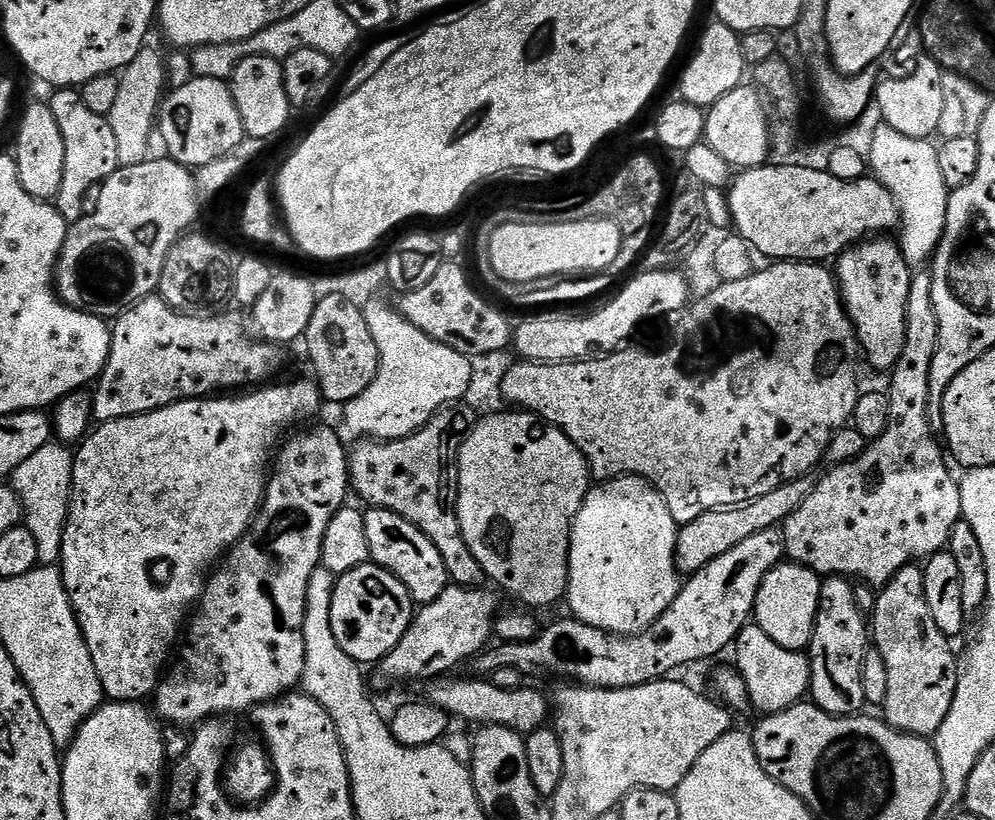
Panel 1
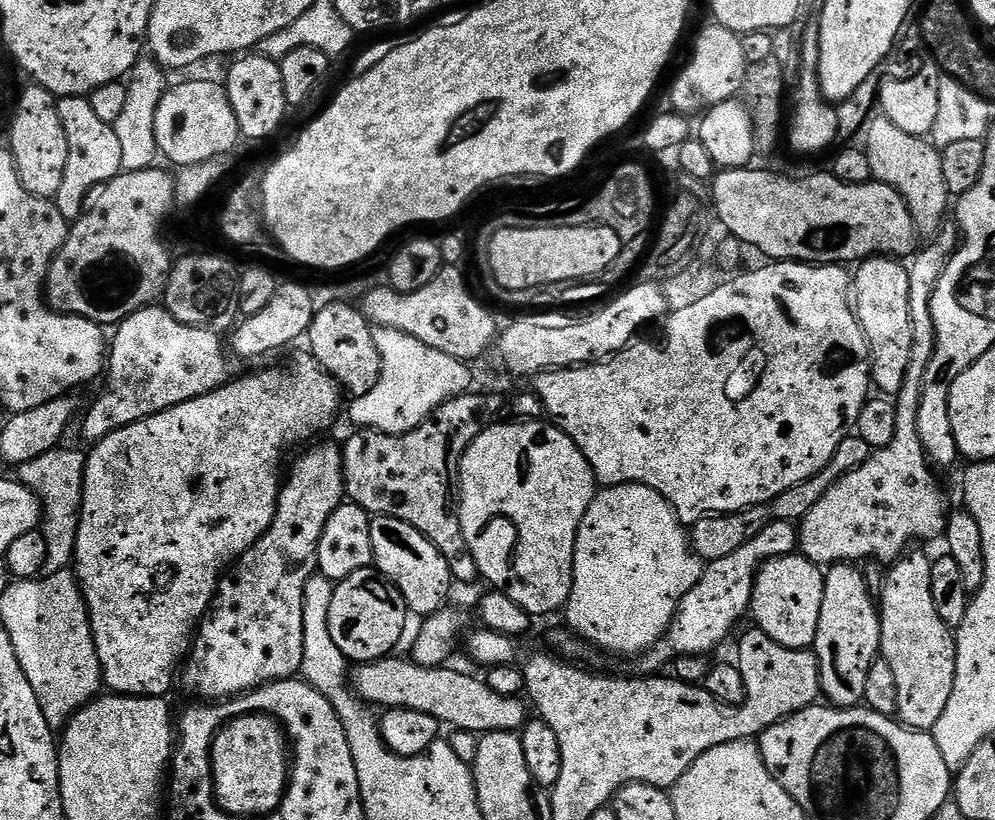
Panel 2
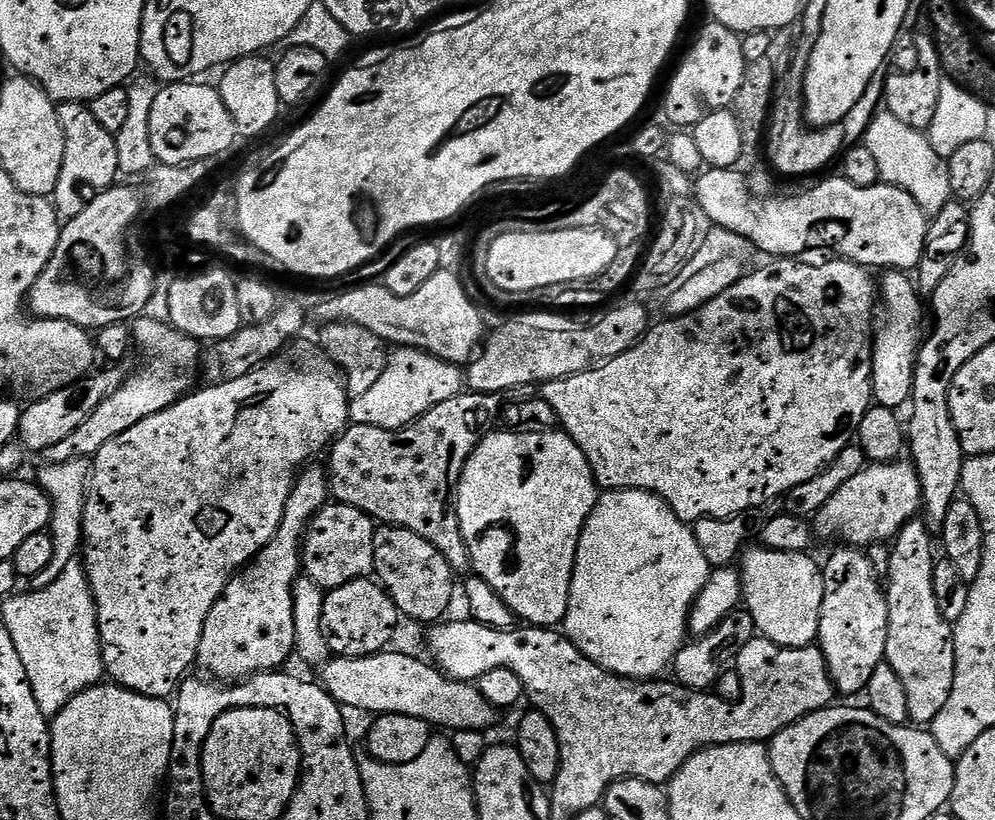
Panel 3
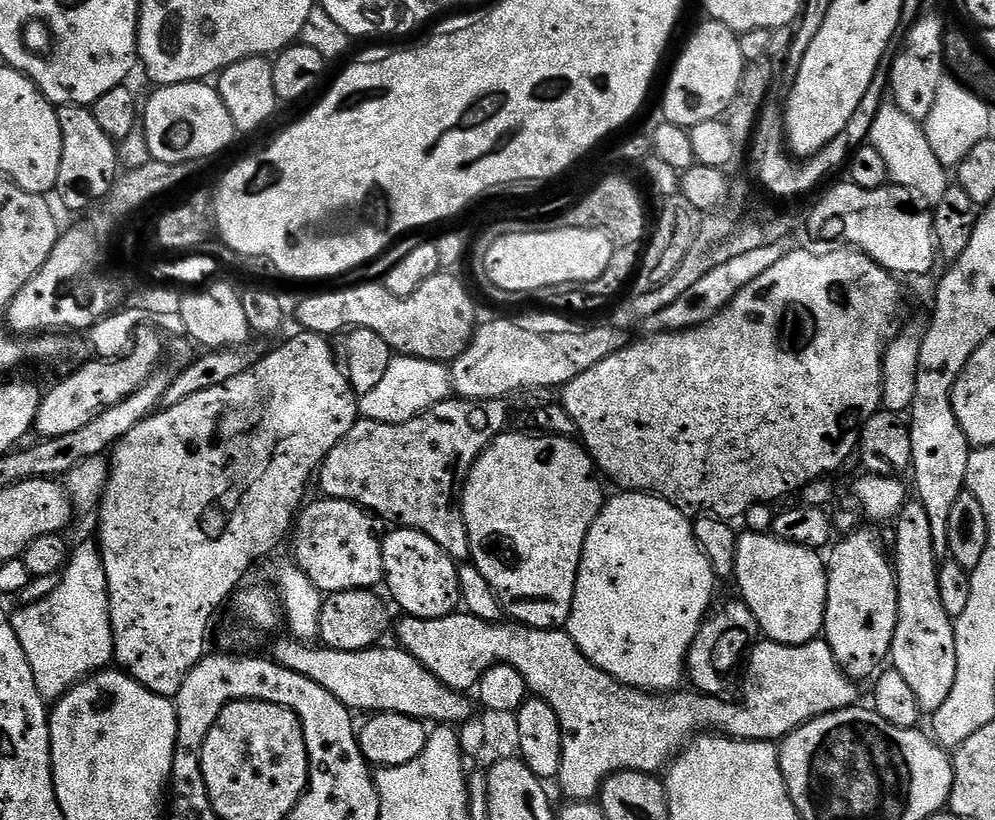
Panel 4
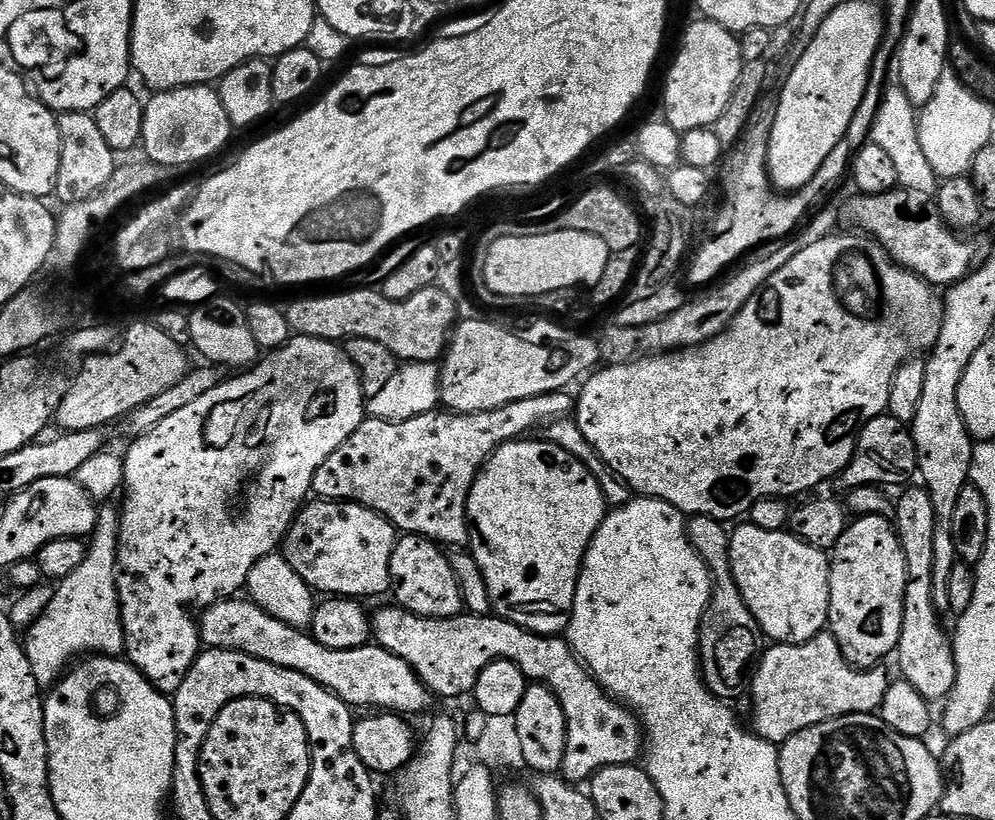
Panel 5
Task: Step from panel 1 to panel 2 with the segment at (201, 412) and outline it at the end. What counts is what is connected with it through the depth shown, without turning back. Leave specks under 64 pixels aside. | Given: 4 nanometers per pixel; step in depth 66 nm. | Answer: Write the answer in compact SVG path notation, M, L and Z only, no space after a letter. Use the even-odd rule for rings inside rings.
M311 358L296 360L284 369L264 368L261 372L252 372L249 376L242 377L241 380L233 379L223 388L215 388L210 394L194 398L190 402L182 402L164 412L155 412L153 416L147 416L144 420L110 433L93 447L96 449L92 454L90 452L90 456L92 460L96 459L100 468L89 467L84 477L83 500L76 522L74 575L80 583L84 605L88 608L94 646L98 650L100 675L109 693L141 698L167 697L167 692L172 688L172 671L175 670L176 663L178 668L185 659L190 641L216 595L222 573L248 552L250 546L254 546L254 542L258 542L261 534L272 524L276 513L276 499L280 497L282 487L280 459L284 456L284 447L287 444L300 444L331 426L332 419L336 416L336 392L338 393L337 385L318 361Z

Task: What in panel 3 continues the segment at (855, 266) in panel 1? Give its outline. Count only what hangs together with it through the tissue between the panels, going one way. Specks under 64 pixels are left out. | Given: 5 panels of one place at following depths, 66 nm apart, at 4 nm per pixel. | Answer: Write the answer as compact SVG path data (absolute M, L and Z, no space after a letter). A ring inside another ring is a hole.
M888 270L883 273L884 281L881 279L878 284L878 300L879 303L882 305L882 312L884 308L884 317L879 317L878 323L875 325L874 328L874 343L872 346L872 398L873 401L879 407L882 408L891 408L893 410L900 410L900 407L907 405L909 401L912 399L912 379L914 378L914 374L916 373L916 357L920 354L920 346L922 343L922 332L920 336L920 323L924 320L924 312L922 309L920 309L920 300L921 297L918 295L918 288L915 283L912 284L910 281L907 280L905 273L900 270Z

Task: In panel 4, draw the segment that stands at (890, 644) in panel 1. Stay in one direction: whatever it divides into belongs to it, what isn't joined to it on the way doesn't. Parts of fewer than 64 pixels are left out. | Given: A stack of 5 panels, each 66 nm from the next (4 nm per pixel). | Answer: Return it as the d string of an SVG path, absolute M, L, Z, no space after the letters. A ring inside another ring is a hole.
M912 498L904 505L904 509L894 518L896 524L896 556L894 552L894 567L896 570L896 585L898 586L898 622L894 626L894 642L890 653L890 664L895 672L902 674L902 678L906 678L906 683L914 689L914 698L918 698L918 706L921 713L931 714L938 710L938 706L942 706L942 702L946 702L946 698L950 698L950 690L954 690L954 678L958 674L958 650L956 649L956 625L954 618L950 614L946 614L946 610L942 606L942 594L938 594L938 553L934 546L934 533L930 530L930 518L926 514L926 506L922 506L920 501Z

